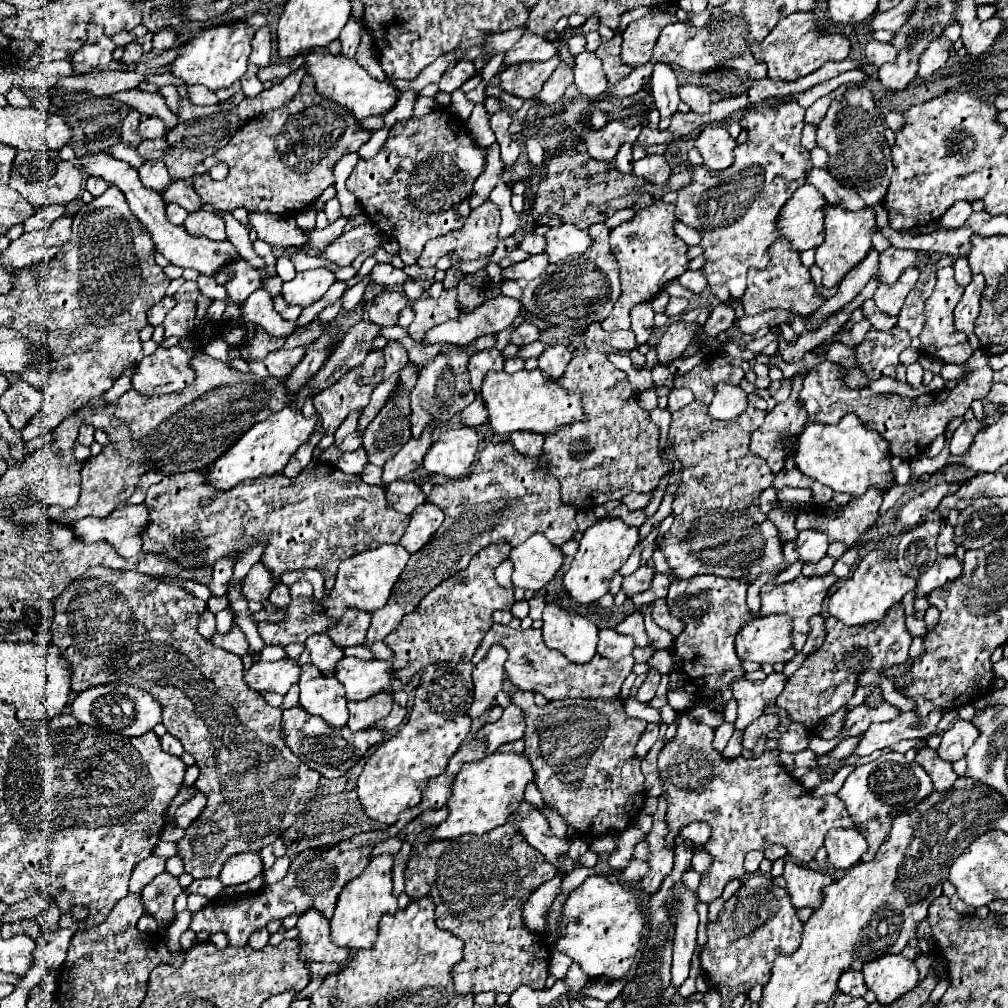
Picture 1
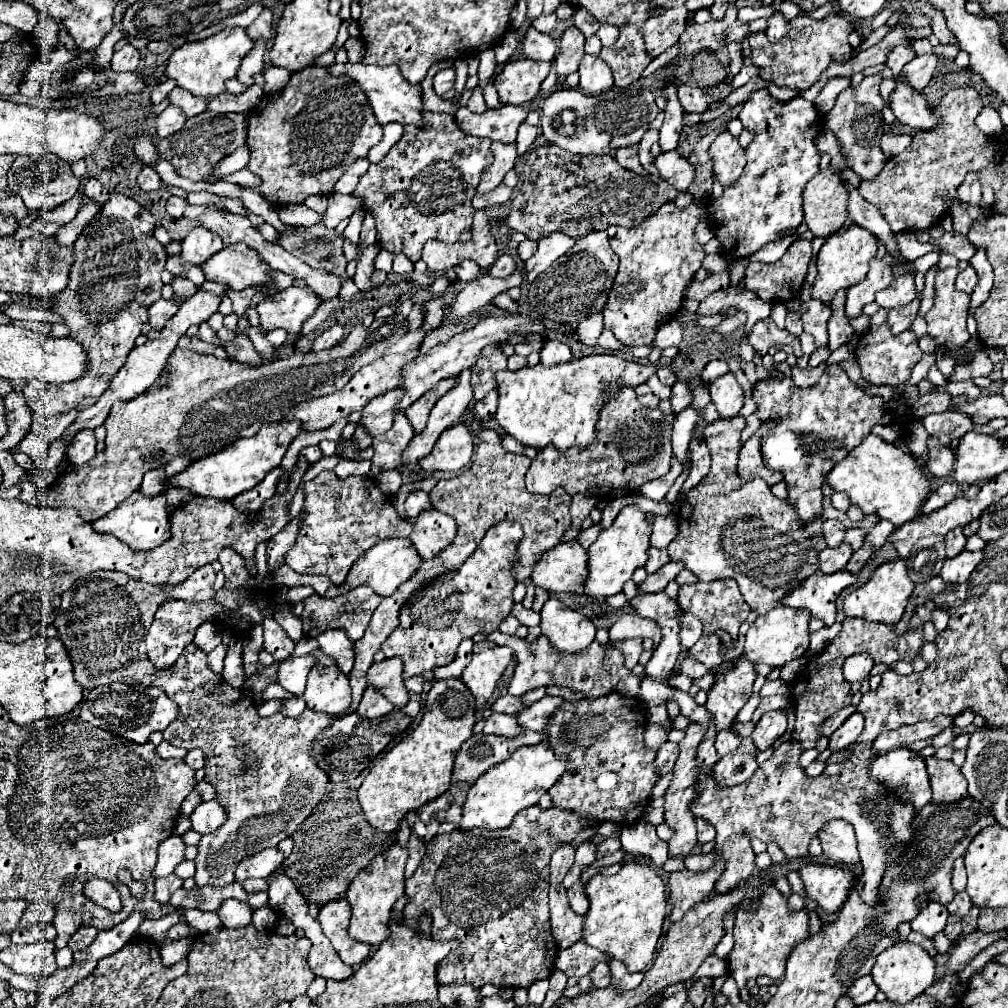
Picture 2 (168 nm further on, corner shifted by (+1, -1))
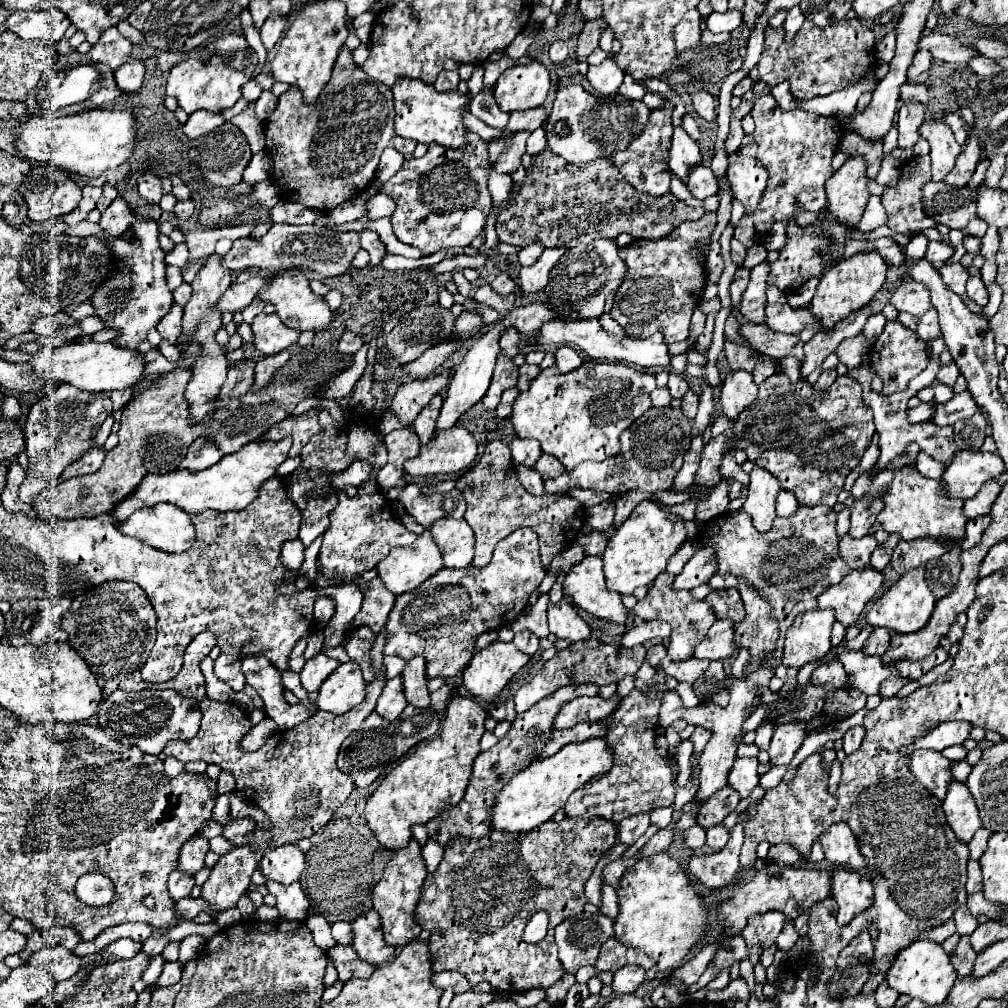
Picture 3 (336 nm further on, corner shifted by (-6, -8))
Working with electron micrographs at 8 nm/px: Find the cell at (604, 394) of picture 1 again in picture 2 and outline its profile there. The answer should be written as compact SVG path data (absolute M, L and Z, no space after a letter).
M621 389L617 399L605 403L597 425L597 441L587 449L571 447L561 453L553 445L539 449L533 459L525 485L531 493L549 495L557 487L565 487L569 495L591 495L611 499L611 495L635 493L643 483L659 479L669 471L671 461L671 429L675 413L645 409L635 395L635 389Z

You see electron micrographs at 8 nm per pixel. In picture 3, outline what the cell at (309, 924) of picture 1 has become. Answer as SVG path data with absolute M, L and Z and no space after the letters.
M374 910L360 914L356 920L350 922L352 926L352 948L356 950L358 958L370 966L382 966L394 956L394 948L384 944L380 932L380 918Z

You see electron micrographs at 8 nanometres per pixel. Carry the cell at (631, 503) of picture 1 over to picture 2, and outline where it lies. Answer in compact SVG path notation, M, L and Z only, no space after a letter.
M673 457L673 465L671 465L669 473L663 475L661 479L653 479L653 481L645 483L645 485L639 489L639 493L641 493L643 497L653 499L653 501L661 501L661 499L667 495L667 491L671 489L671 485L675 483L675 479L681 475L683 469L685 469L685 465L683 465L679 459Z

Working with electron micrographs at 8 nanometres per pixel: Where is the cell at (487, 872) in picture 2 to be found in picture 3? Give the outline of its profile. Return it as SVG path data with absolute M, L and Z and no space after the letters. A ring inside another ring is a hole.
M564 818L562 822L554 822L554 820L548 820L544 824L540 824L540 828L534 828L532 832L520 832L520 834L514 834L514 832L490 832L488 836L480 838L480 840L470 840L470 838L462 838L462 836L456 836L454 840L450 840L444 848L444 858L438 866L436 872L428 874L426 880L424 880L424 886L422 886L422 892L420 892L420 900L418 900L418 906L414 910L414 920L420 922L420 926L424 930L430 932L430 938L428 938L428 948L430 952L436 956L434 960L434 972L448 972L448 970L456 970L460 974L466 976L466 980L470 982L470 986L476 986L480 982L490 982L494 990L498 992L526 992L526 990L532 990L532 988L550 988L562 974L564 974L564 968L562 964L558 962L558 950L556 950L556 944L554 944L554 928L556 924L560 924L562 920L570 918L570 916L576 916L582 912L584 904L586 904L586 896L584 896L584 882L588 880L588 876L592 874L596 862L600 860L600 856L614 844L614 838L616 838L616 826L612 820L606 820L606 818L592 818L592 820L584 820L584 818ZM536 912L548 912L550 914L550 932L548 932L548 938L544 938L542 942L538 944L526 944L522 940L522 930L524 926L528 924L528 920L536 914Z

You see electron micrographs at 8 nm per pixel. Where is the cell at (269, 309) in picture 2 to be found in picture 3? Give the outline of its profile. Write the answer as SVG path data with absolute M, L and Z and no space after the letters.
M258 314L252 322L252 330L256 336L254 346L266 356L274 356L292 346L300 336L300 330L282 326L282 320L276 314Z

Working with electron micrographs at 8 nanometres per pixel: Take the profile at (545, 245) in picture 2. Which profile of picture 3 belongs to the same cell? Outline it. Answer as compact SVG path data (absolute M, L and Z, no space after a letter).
M546 248L540 260L534 266L522 268L520 270L520 288L530 294L530 292L540 292L548 284L548 274L554 268L554 264L564 256L564 248Z

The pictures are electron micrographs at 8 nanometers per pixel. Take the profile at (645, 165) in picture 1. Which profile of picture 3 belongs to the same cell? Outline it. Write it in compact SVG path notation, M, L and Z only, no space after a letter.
M702 164L690 168L686 186L688 186L688 190L692 192L692 196L698 198L698 200L704 200L704 198L714 196L714 194L718 192L716 178L712 176L710 168L708 168L708 166L702 166Z

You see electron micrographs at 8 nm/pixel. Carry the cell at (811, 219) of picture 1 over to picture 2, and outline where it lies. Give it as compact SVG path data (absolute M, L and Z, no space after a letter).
M829 165L827 169L819 171L805 187L805 223L815 237L833 235L847 219L847 181L839 173L841 169Z

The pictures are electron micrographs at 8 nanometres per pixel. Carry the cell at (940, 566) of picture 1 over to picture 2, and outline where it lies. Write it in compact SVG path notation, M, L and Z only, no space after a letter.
M963 551L953 559L947 559L943 563L941 569L941 577L947 583L965 583L969 579L969 575L973 573L973 569L977 567L977 563L983 561L983 551Z

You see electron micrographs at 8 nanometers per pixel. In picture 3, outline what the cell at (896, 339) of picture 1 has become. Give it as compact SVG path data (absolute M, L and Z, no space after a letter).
M888 322L884 332L876 338L876 342L870 348L870 362L876 370L876 374L884 380L882 394L894 394L900 390L906 390L908 382L920 374L928 366L928 356L926 356L926 342L914 336L914 332L900 322Z

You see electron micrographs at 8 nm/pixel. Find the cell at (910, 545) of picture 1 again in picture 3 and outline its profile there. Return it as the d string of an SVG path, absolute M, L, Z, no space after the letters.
M954 546L940 558L928 560L924 566L924 578L930 590L936 598L946 596L952 590L952 584L956 584L956 576L960 574L960 548Z

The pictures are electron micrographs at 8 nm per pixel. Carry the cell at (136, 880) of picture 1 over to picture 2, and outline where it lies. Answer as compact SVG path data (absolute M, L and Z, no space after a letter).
M179 835L167 837L159 845L159 857L157 857L157 867L153 871L153 877L167 877L175 871L175 867L185 859L185 843Z

